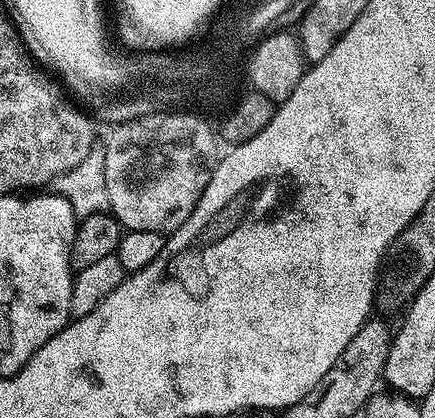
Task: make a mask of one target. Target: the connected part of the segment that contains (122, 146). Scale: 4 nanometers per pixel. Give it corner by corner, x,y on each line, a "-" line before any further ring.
163,110
115,124
111,128
113,131
102,149
105,153
104,179
109,199
107,206
125,230
169,235
188,219
211,180
211,173
220,158
215,128
213,131
200,116
185,115
182,111

